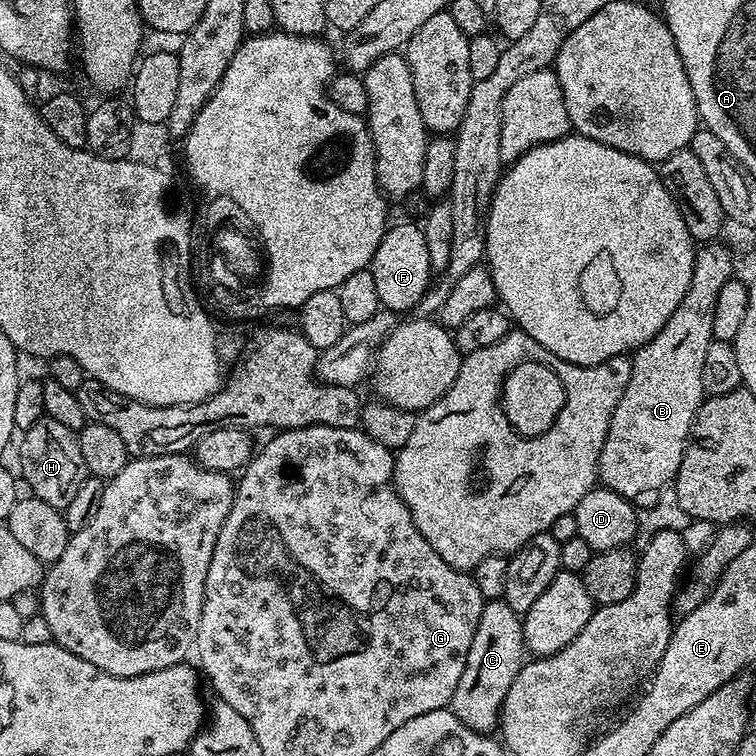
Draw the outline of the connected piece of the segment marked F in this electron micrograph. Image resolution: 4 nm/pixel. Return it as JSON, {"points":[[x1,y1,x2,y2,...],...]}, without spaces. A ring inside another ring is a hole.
{"points":[[393,223,384,233,382,242,378,242,378,250,374,250,370,271,374,274,381,309,393,314,408,312,411,308,413,311,419,305,420,299,428,293,434,280,430,250,426,250,423,227,419,223]]}

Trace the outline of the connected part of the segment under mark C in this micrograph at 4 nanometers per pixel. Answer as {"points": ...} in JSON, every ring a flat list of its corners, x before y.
{"points":[[502,598,487,601,482,618,478,618,478,630,474,630,474,642,470,642,470,654,466,654,466,666,458,681,458,690,454,690,451,711,468,728,480,733,491,733,500,723,506,694,510,694,510,686,516,675,524,669,525,663,524,621,521,613,510,610]]}

